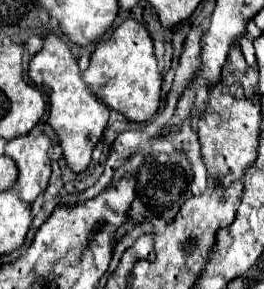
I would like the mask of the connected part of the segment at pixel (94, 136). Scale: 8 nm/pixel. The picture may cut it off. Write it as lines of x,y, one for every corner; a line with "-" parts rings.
48,34
44,38
44,48
30,60
28,76
32,84
48,96
48,124
60,140
66,164
74,172
84,172
90,166
94,146
102,140
110,110
102,106
102,102
98,102
94,94
90,94
90,88
84,84
78,62
72,58
70,48
54,34

